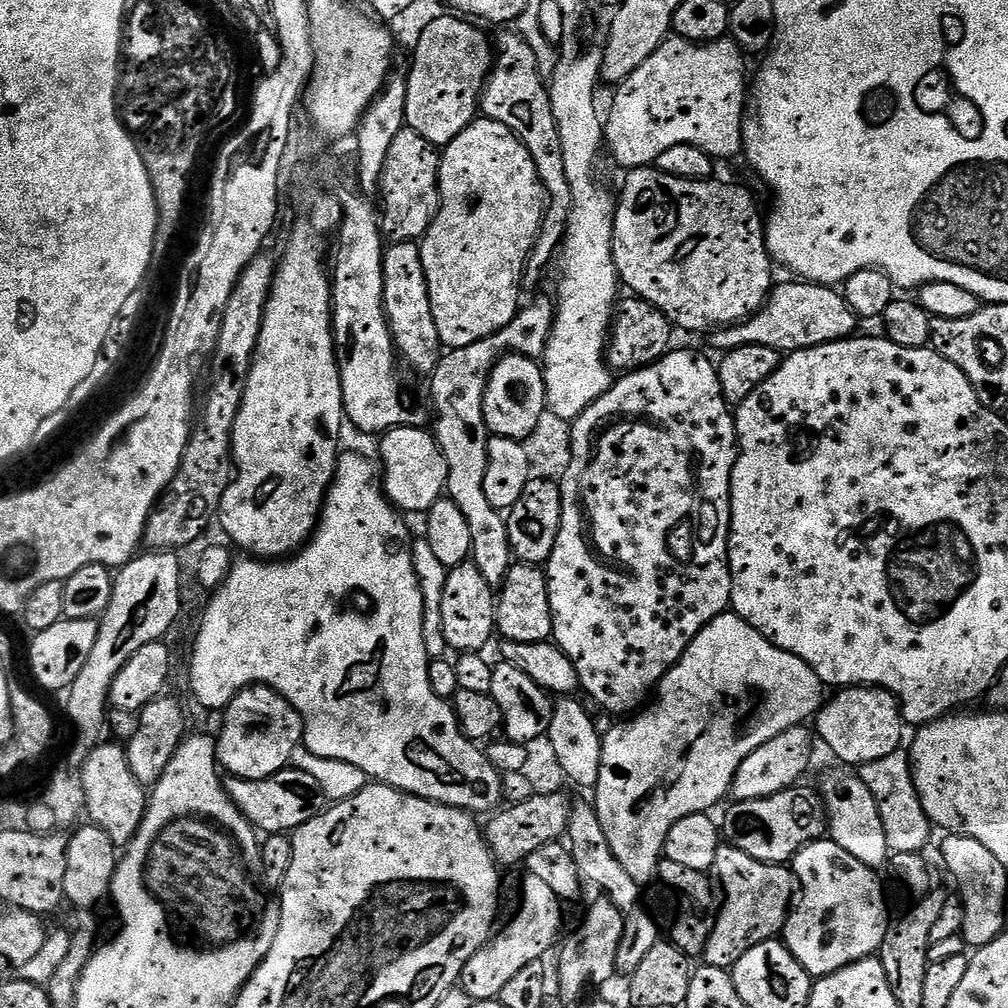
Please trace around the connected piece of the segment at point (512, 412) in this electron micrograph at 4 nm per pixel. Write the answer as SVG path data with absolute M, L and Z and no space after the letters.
M501 356L500 361L494 366L484 395L484 417L489 433L523 442L537 426L547 407L543 367L531 356Z

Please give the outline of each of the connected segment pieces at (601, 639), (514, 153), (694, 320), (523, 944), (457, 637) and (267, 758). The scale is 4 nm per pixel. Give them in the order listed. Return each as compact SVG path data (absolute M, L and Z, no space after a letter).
M678 348L655 360L647 368L621 375L606 390L606 394L602 394L602 398L598 398L582 415L571 421L572 457L569 469L558 480L562 494L562 522L558 542L546 561L554 643L576 667L580 688L588 691L589 698L608 712L635 713L653 695L660 679L680 663L684 651L691 646L694 638L698 638L700 631L714 618L729 611L732 602L728 531L732 517L732 468L736 465L738 451L736 418L733 409L724 401L717 365L713 361L711 364L700 352Z
M477 118L458 134L449 144L443 145L440 152L440 209L434 218L434 222L429 226L428 232L419 241L420 257L422 266L426 274L428 283L428 293L430 294L430 310L434 310L434 326L438 326L438 338L445 349L451 350L470 346L482 338L490 338L498 330L505 328L516 313L522 307L520 292L524 282L524 268L528 265L528 255L532 252L532 247L536 244L536 239L540 233L540 227L544 221L544 210L546 207L546 193L544 184L540 180L540 175L536 169L534 158L530 150L518 139L502 122L494 122L487 118Z
M655 166L634 168L627 173L624 180L624 189L616 200L616 217L612 223L612 257L616 263L617 277L629 288L633 297L642 299L647 304L653 304L660 313L668 317L677 329L685 328L688 332L711 333L713 330L723 328L730 324L739 324L760 311L760 307L768 301L774 287L772 268L774 261L768 254L768 241L766 239L766 224L762 219L762 212L756 209L756 200L744 188L736 184L719 184L716 178L706 180L687 180L678 178L660 171Z
M525 875L523 879L520 909L517 910L516 917L501 932L499 929L487 944L481 946L460 971L459 987L464 988L474 1002L497 999L502 986L506 986L506 982L510 982L510 978L514 978L514 974L518 974L522 966L530 966L530 962L535 960L543 961L544 955L551 950L552 943L557 939L556 944L561 939L562 901L554 894L554 890L550 890L550 886L544 885L538 878Z
M460 564L449 571L446 590L442 590L442 630L453 653L480 652L491 642L496 632L496 601L494 589L475 564Z
M249 686L229 702L226 715L228 717L220 728L220 736L215 737L215 742L219 767L225 773L228 771L229 777L261 780L281 772L293 763L292 755L296 747L301 747L304 739L304 723L298 710L294 710L294 706L290 706L282 694L273 688Z

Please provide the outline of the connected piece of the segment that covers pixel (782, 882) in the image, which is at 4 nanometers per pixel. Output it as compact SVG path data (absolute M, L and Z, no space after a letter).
M727 842L721 843L711 870L718 892L724 895L724 905L711 925L703 963L710 968L730 970L754 946L777 939L783 933L784 922L798 892L796 874L782 864L763 864Z

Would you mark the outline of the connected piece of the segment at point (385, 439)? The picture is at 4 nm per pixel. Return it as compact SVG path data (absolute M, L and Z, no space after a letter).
M427 427L390 428L379 437L382 487L385 496L401 513L427 514L445 495L448 486L448 463L435 435Z

